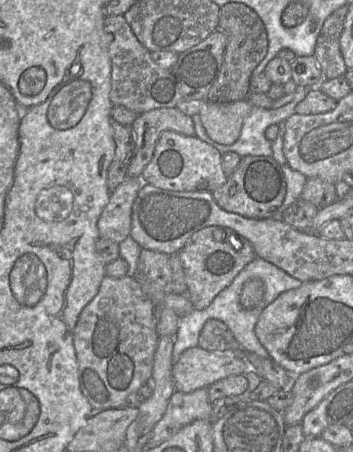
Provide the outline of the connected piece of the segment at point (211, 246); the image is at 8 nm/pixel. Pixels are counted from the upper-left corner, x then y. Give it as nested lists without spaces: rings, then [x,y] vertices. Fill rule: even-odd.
[[[211,225],[195,232],[178,252],[183,265],[186,296],[196,310],[206,308],[257,255],[252,244],[229,227]]]

